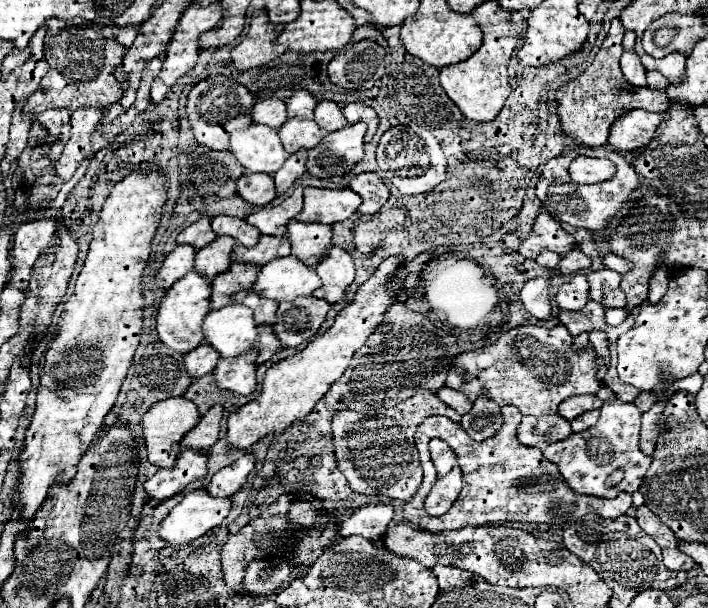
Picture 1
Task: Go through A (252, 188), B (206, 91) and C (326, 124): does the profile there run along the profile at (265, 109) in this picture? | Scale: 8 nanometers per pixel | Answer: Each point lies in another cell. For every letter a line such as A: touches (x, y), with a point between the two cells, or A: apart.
A: apart
B: touches (250, 110)
C: apart

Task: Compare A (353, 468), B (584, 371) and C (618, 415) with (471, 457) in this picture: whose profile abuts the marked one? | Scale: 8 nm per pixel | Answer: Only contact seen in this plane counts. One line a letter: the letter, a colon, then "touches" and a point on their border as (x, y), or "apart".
A: touches (417, 449)
B: touches (515, 406)
C: touches (577, 491)

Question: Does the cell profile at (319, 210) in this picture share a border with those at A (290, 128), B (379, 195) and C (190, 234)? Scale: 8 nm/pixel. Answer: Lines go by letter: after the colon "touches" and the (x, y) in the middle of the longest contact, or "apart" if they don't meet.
A: apart
B: touches (358, 195)
C: apart

